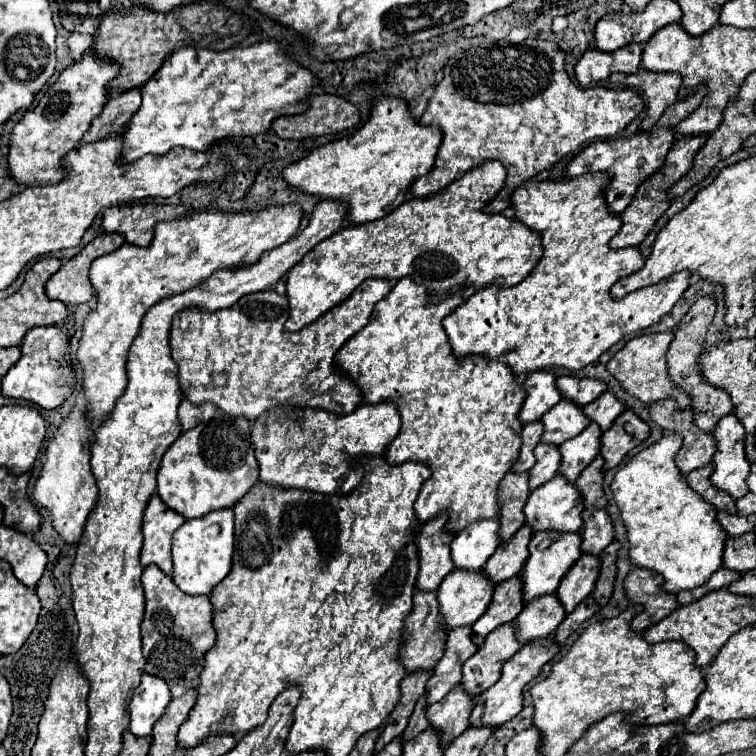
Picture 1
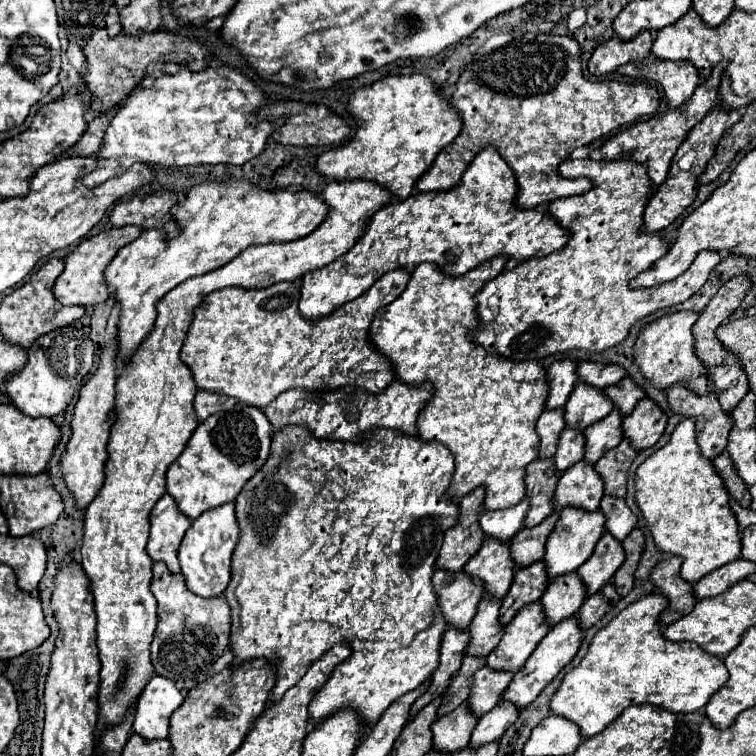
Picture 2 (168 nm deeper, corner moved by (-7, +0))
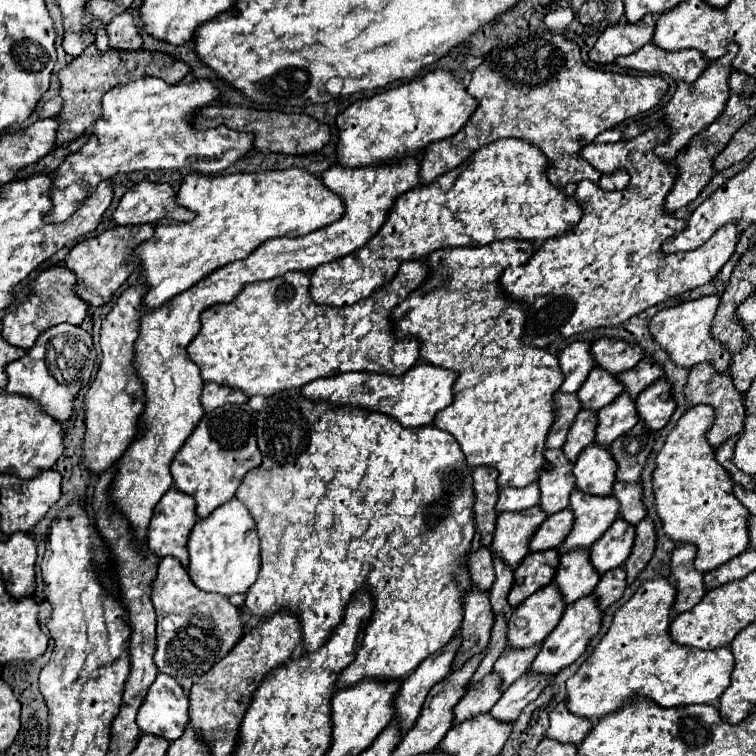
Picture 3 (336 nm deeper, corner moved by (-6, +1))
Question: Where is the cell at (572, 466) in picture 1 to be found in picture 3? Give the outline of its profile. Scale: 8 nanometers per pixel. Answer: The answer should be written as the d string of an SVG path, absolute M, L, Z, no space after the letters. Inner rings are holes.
M627 392L617 396L609 406L597 412L597 436L595 444L609 446L615 438L629 432L639 422L635 402Z

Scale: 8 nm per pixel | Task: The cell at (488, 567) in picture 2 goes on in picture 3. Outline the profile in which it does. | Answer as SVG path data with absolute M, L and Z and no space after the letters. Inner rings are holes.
M533 506L525 512L503 512L495 522L493 542L489 546L491 554L501 558L507 566L517 568L521 560L529 554L529 538L545 520L545 512Z

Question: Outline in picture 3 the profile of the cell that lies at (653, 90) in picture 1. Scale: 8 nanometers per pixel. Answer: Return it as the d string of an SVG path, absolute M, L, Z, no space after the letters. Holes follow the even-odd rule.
M647 44L641 50L621 56L615 60L621 68L631 68L647 74L667 74L675 82L691 84L707 68L707 62L699 50L679 50L667 52L655 44Z

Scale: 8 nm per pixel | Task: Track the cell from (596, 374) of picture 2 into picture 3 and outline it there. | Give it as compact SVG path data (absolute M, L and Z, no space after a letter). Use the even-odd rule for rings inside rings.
M601 338L591 344L591 356L595 358L597 368L603 368L605 372L619 376L621 372L635 368L635 364L643 358L643 350L621 340Z

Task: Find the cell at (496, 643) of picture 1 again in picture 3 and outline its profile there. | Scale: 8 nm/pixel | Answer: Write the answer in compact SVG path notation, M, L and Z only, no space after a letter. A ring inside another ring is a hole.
M553 582L531 594L513 610L513 616L507 624L507 646L521 650L541 644L561 620L563 610L565 604Z

